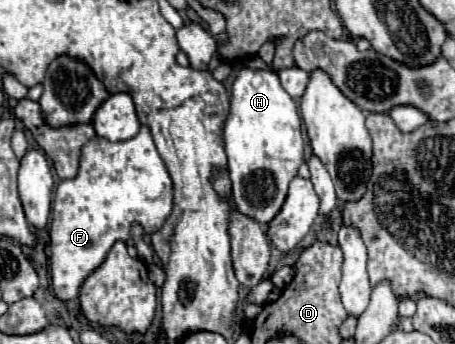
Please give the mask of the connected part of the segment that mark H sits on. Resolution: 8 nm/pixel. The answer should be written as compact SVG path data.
M240 66L234 70L236 80L232 86L230 98L230 114L226 118L226 154L228 154L228 170L232 180L232 194L236 208L250 218L256 218L260 224L268 224L284 204L288 184L298 174L300 164L304 162L304 142L302 142L302 120L298 108L290 94L282 88L280 78L274 70L252 70L248 66Z

